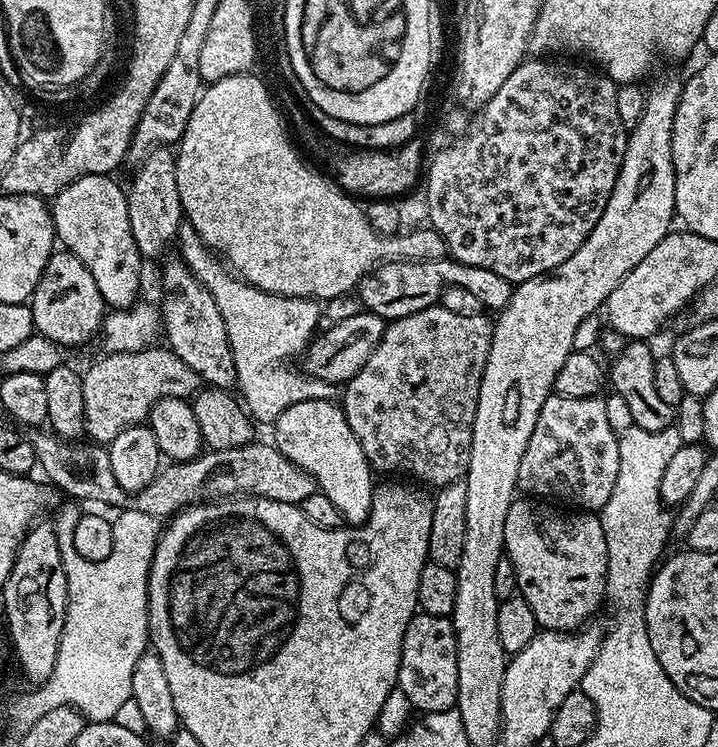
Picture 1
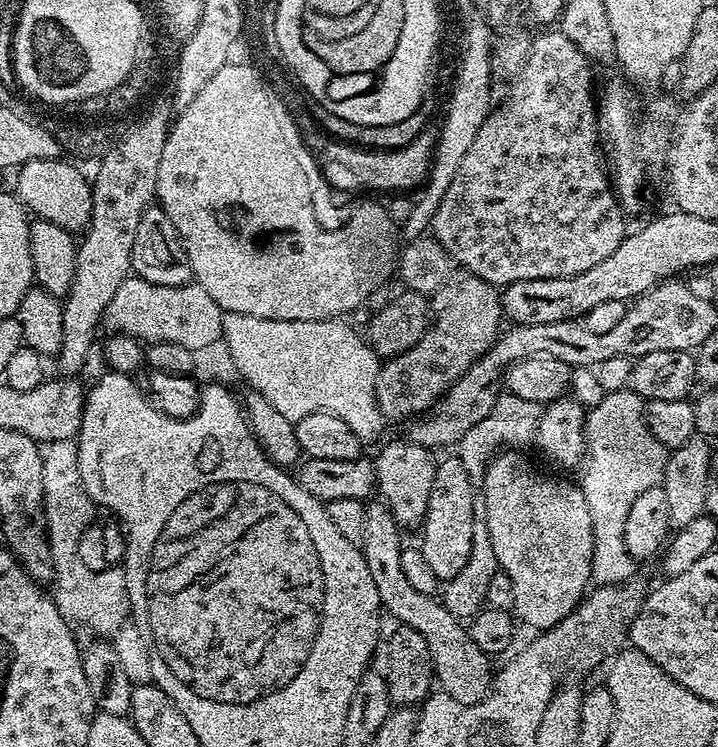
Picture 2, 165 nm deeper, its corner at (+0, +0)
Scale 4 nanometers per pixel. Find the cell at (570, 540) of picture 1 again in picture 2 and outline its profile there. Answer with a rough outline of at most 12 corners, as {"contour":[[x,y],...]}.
{"contour":[[489,459],[482,516],[515,615],[547,630],[593,583],[579,483]]}

